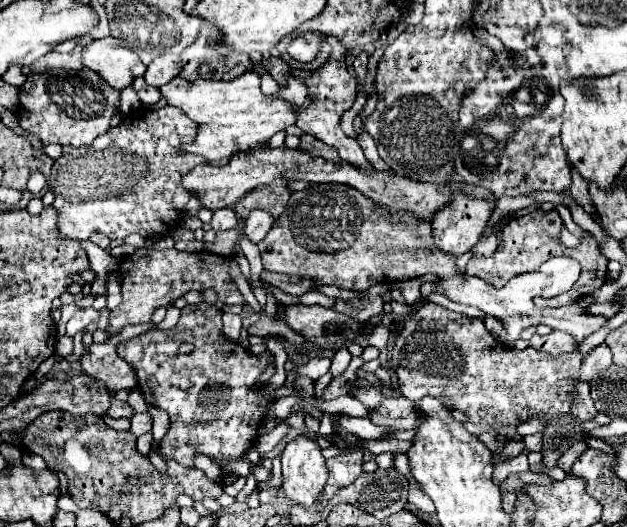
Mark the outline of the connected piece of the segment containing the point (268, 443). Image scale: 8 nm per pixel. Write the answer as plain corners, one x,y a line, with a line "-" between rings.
279,423
271,433
263,433
261,437
259,437
259,441
257,441
257,451
259,451
259,455
261,455
261,459
259,459
259,463
263,463
263,459
265,459
265,453
267,451
271,451
287,433
291,431
291,427
287,425
287,423

